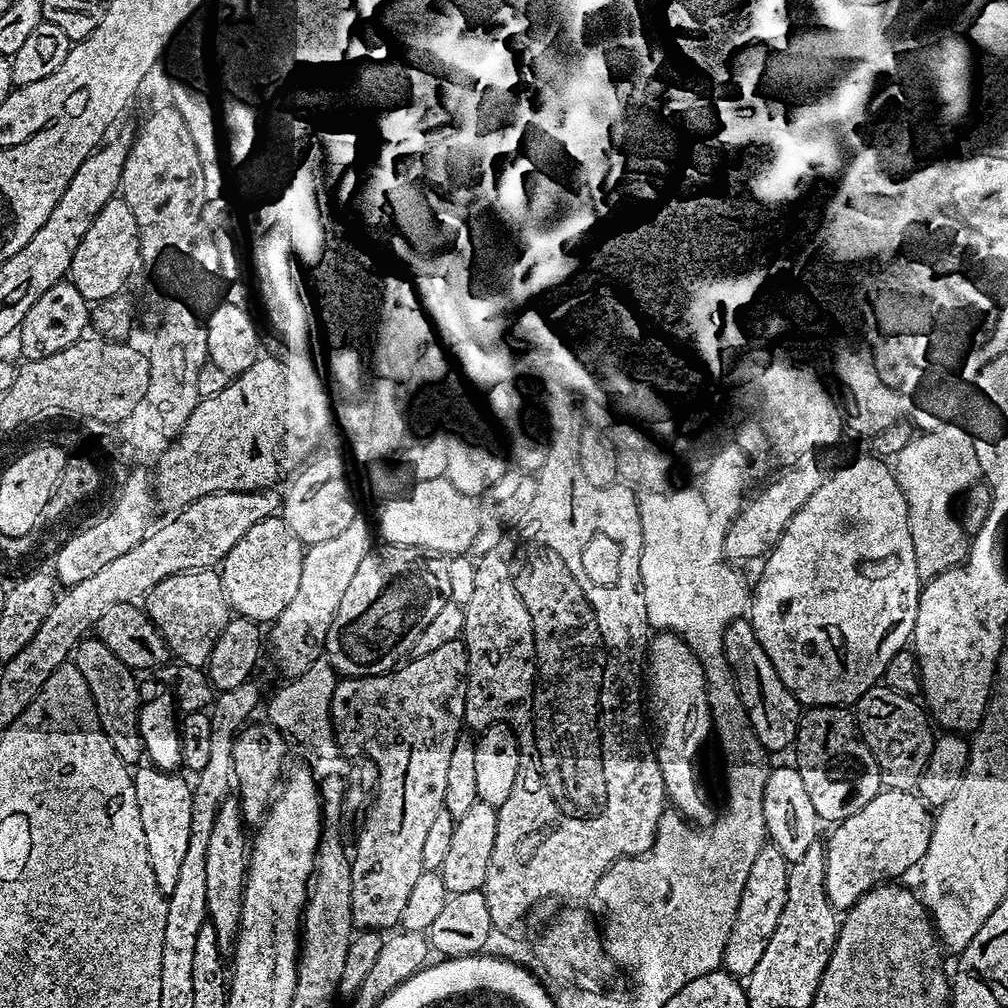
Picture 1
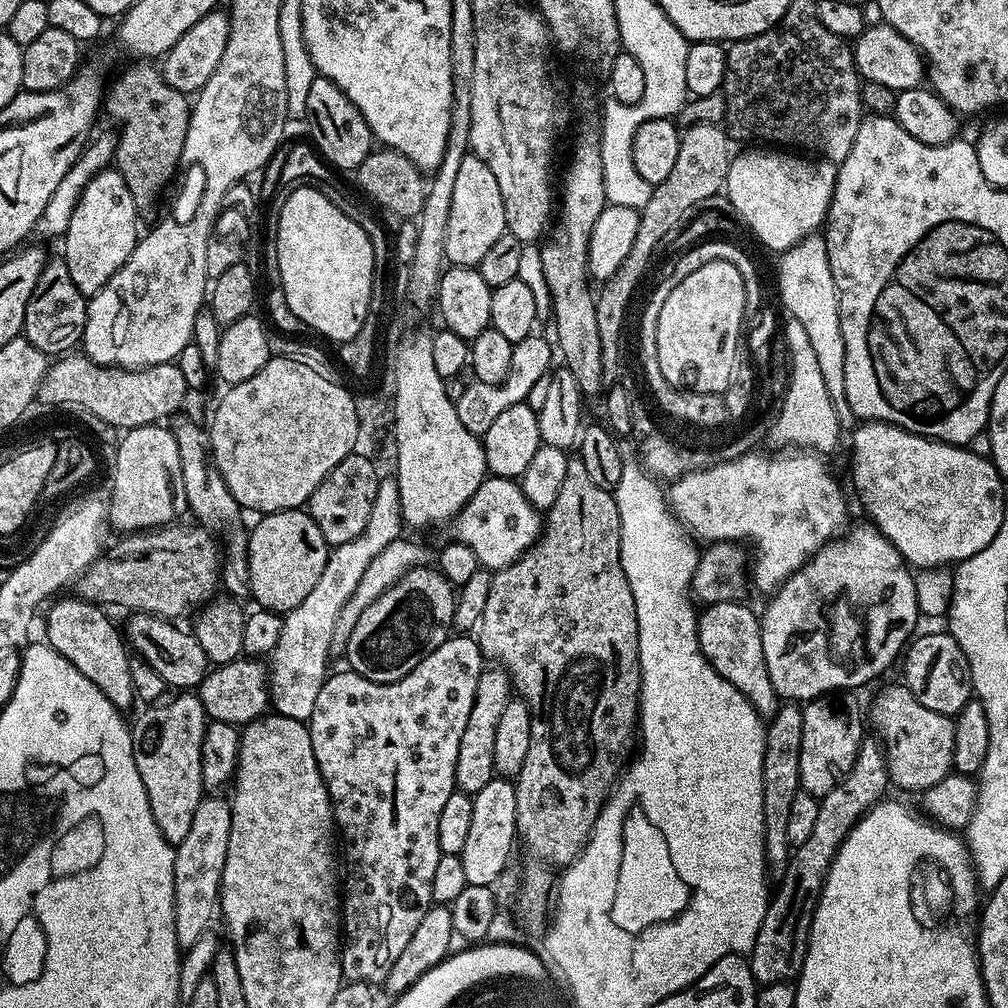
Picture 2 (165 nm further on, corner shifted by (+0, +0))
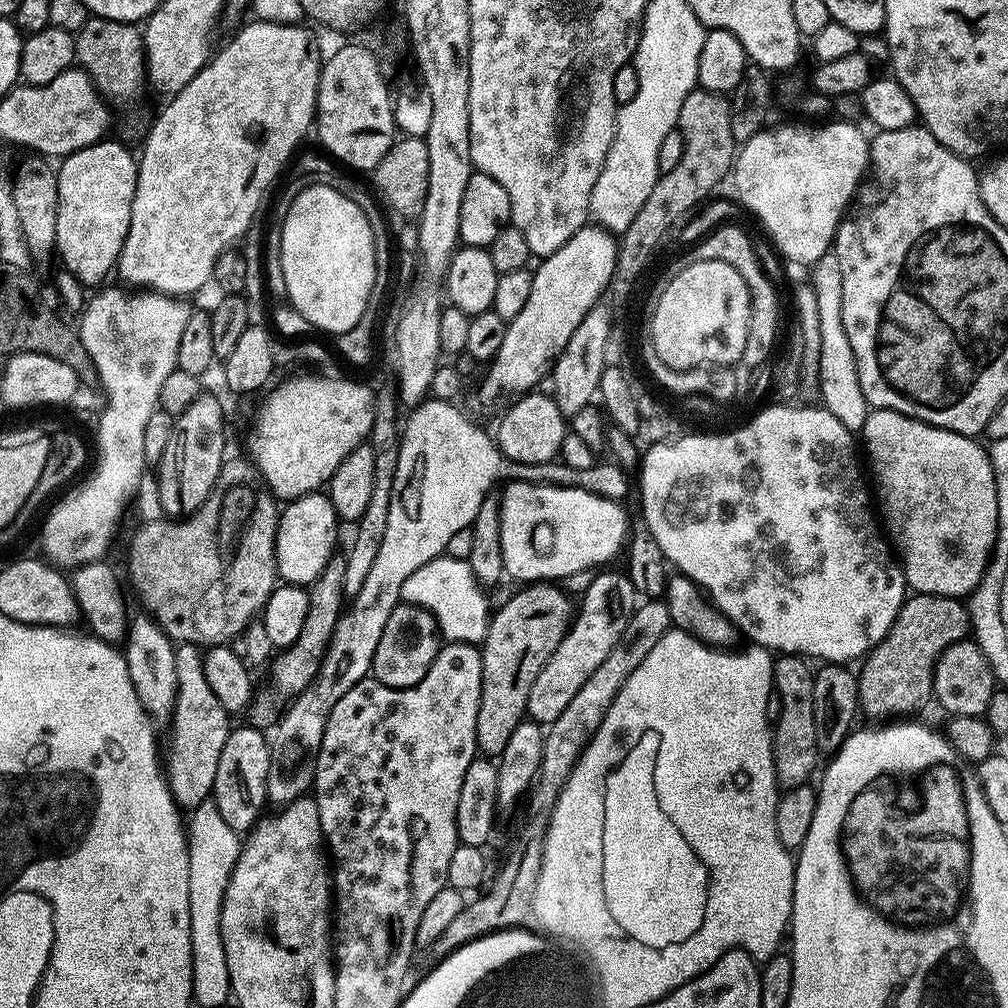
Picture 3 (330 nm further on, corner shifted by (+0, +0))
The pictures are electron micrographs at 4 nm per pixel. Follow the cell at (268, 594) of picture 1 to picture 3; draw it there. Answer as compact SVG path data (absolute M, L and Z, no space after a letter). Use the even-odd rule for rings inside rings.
M323 491L311 492L283 505L276 522L276 545L274 546L274 572L284 584L310 586L322 574L332 559L336 544L338 517L334 506Z

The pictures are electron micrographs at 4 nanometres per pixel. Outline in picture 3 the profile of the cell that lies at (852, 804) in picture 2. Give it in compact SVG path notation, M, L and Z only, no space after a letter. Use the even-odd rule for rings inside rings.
M925 592L909 595L886 638L875 644L859 665L859 711L872 720L880 720L876 722L899 717L896 716L899 712L918 711L927 700L933 699L932 670L940 651L955 640L965 639L969 632L968 610L963 599Z

